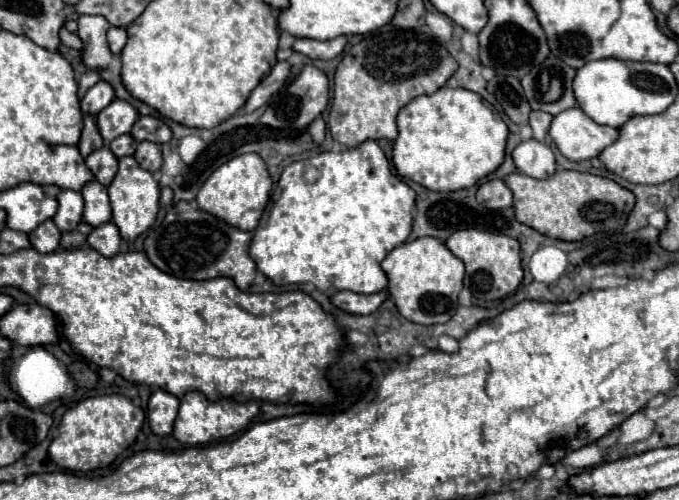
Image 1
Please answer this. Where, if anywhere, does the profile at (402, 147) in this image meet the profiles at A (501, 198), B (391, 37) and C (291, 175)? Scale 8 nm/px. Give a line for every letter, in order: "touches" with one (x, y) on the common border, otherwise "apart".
A: touches (484, 180)
B: touches (408, 102)
C: touches (401, 177)

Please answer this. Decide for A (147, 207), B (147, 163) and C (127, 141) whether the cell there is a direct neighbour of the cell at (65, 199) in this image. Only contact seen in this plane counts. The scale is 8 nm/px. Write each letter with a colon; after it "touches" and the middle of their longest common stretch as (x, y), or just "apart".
A: apart
B: apart
C: apart

